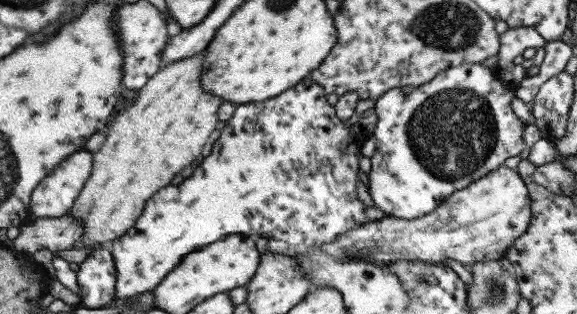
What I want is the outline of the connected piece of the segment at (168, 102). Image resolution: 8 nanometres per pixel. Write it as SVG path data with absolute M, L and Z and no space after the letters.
M206 50L198 55L176 63L166 64L141 88L137 98L130 107L120 113L112 122L109 131L105 131L106 140L97 152L93 153L93 167L88 180L80 189L74 204L67 212L73 218L84 222L84 232L76 247L98 248L120 238L130 230L141 215L147 200L160 188L170 185L176 174L192 164L208 136L216 130L218 124L218 107L224 102L219 96L206 94L201 87L200 75L203 70Z

